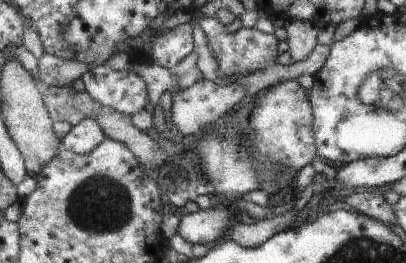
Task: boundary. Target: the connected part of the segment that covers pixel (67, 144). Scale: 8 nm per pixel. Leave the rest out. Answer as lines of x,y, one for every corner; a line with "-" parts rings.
84,118
80,123
73,125
72,129
61,139
62,149
76,154
87,154
106,138
107,135
100,129
96,120

